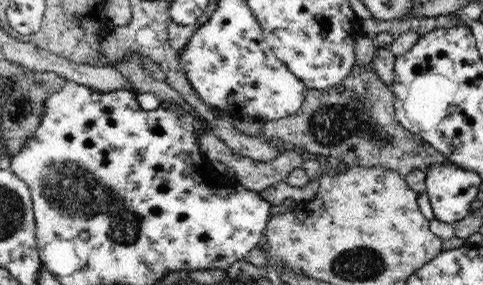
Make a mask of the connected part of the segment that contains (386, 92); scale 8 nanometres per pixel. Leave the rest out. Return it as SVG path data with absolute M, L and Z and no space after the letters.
M354 65L351 73L338 85L324 89L308 89L300 109L279 120L263 122L259 136L266 141L292 143L320 158L331 155L349 166L382 166L404 176L412 170L425 171L432 164L448 162L418 134L413 134L395 116L392 90L378 78L371 65Z

